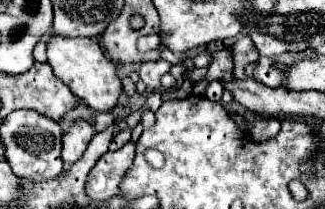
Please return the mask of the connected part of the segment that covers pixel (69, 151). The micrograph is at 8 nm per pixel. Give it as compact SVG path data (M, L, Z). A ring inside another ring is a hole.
M82 119L76 121L74 127L64 133L64 137L62 137L62 143L64 143L62 159L64 159L66 165L74 165L82 157L82 153L86 151L92 135L94 135L92 125L82 121Z

